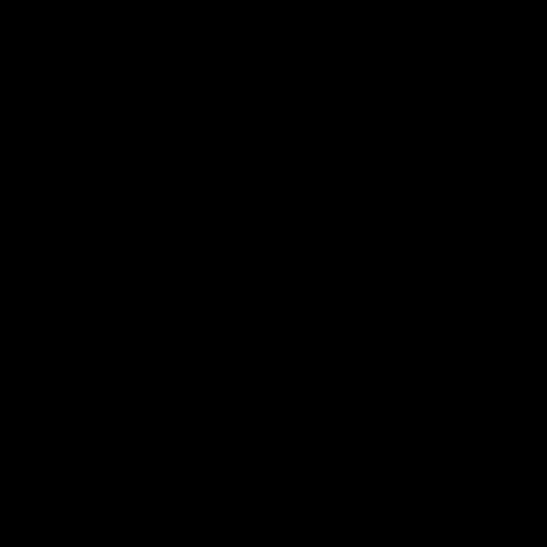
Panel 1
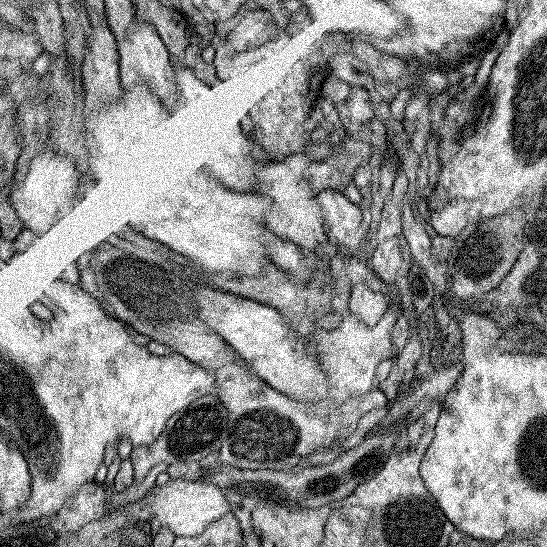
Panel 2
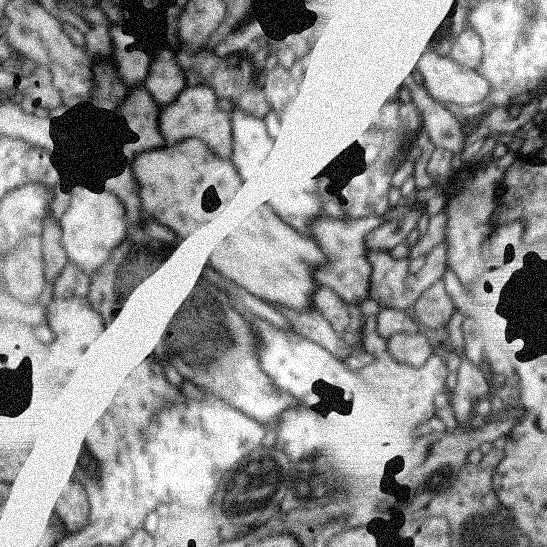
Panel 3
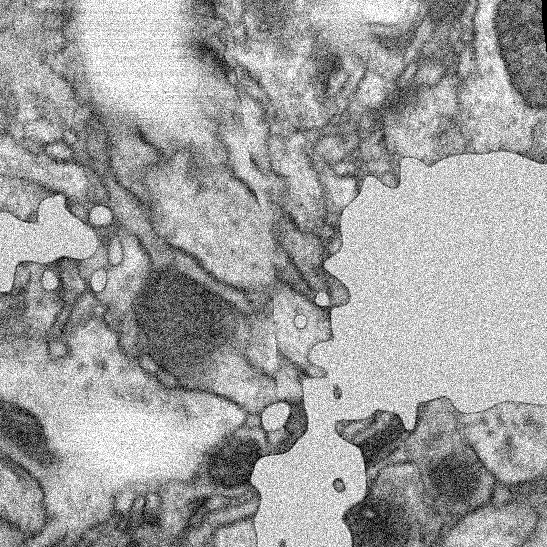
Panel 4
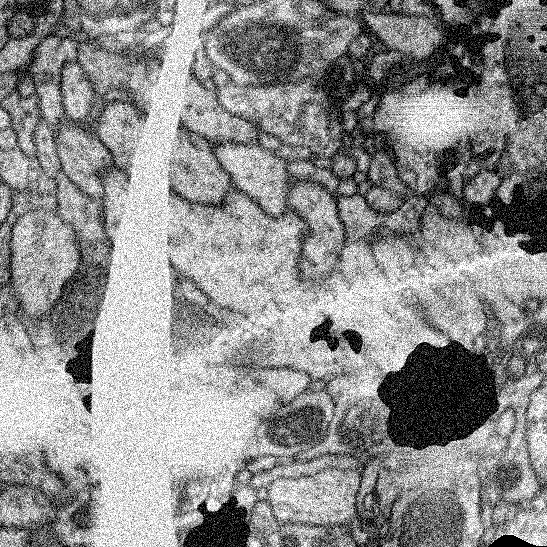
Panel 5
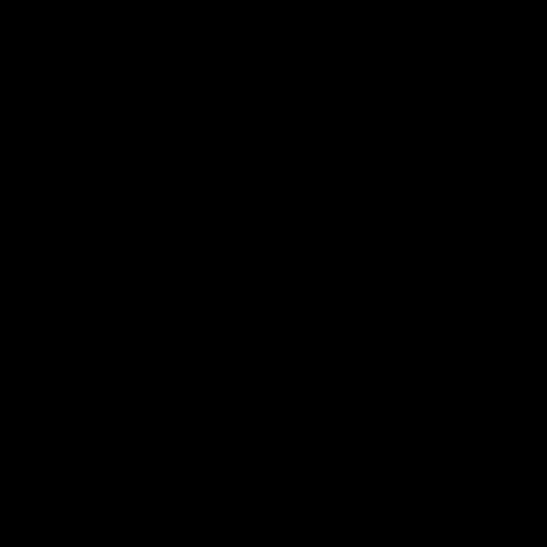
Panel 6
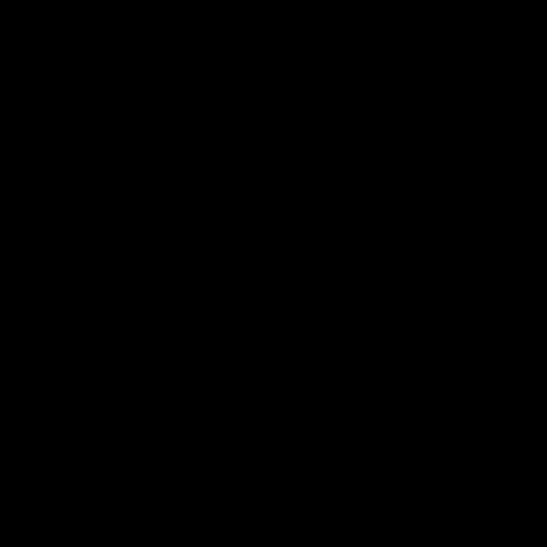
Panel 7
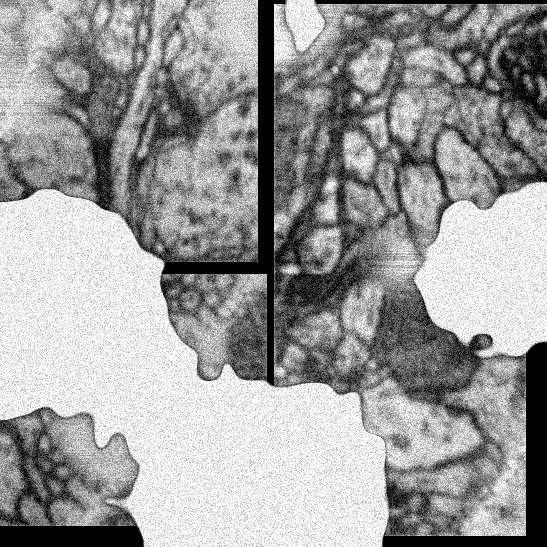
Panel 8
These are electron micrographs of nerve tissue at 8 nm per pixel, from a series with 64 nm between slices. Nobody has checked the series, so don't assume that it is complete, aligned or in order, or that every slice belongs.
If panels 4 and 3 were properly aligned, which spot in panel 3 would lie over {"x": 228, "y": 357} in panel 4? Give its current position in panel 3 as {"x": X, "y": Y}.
{"x": 250, "y": 370}

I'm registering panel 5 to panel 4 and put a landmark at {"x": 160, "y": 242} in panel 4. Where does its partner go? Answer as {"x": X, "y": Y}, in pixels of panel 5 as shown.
{"x": 96, "y": 236}

